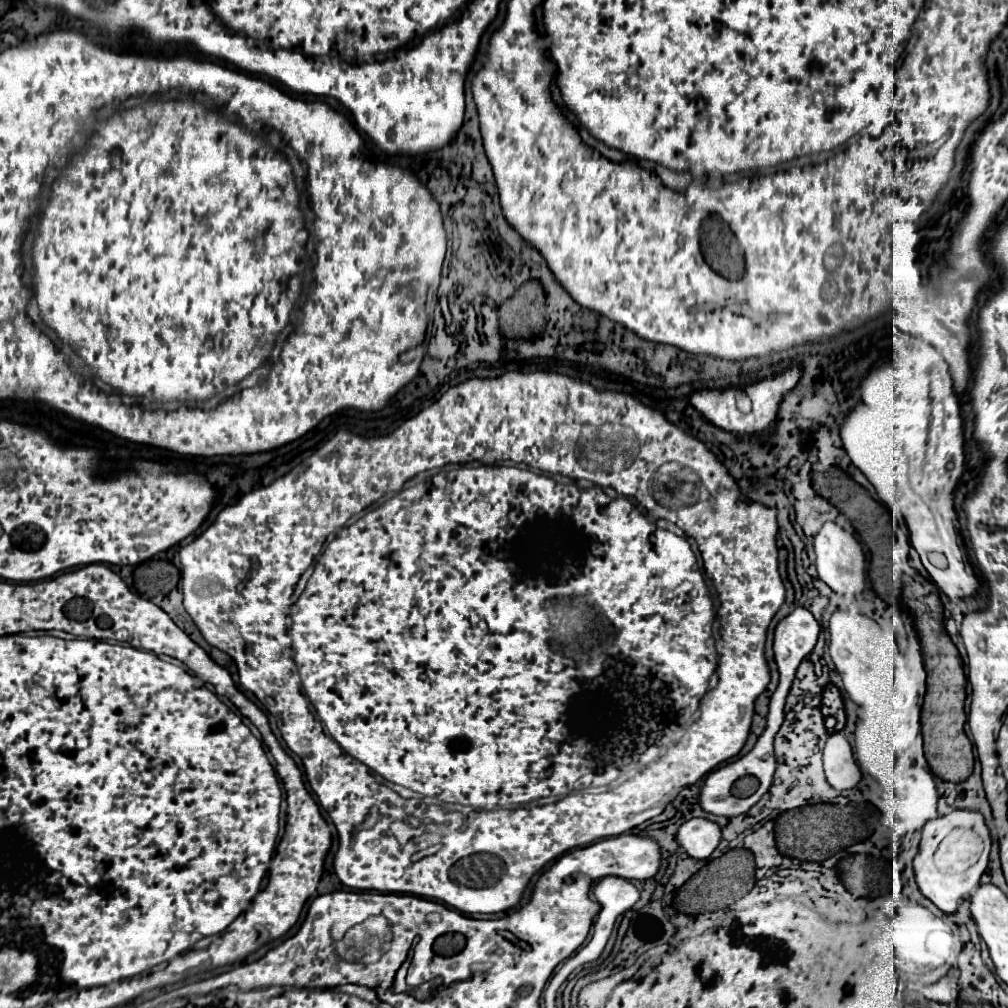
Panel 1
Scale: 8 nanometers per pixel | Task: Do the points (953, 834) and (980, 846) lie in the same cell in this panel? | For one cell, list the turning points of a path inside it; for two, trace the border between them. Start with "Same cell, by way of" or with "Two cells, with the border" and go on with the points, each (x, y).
Same cell, by way of (967, 834)

